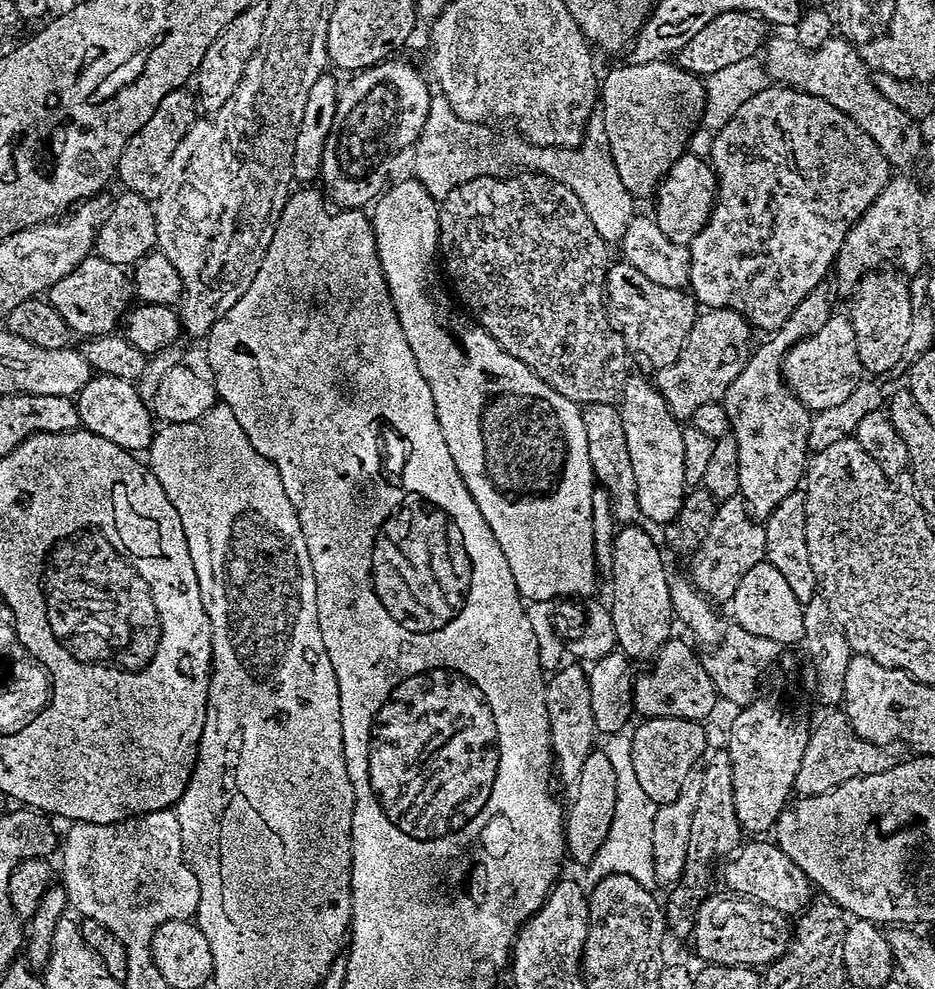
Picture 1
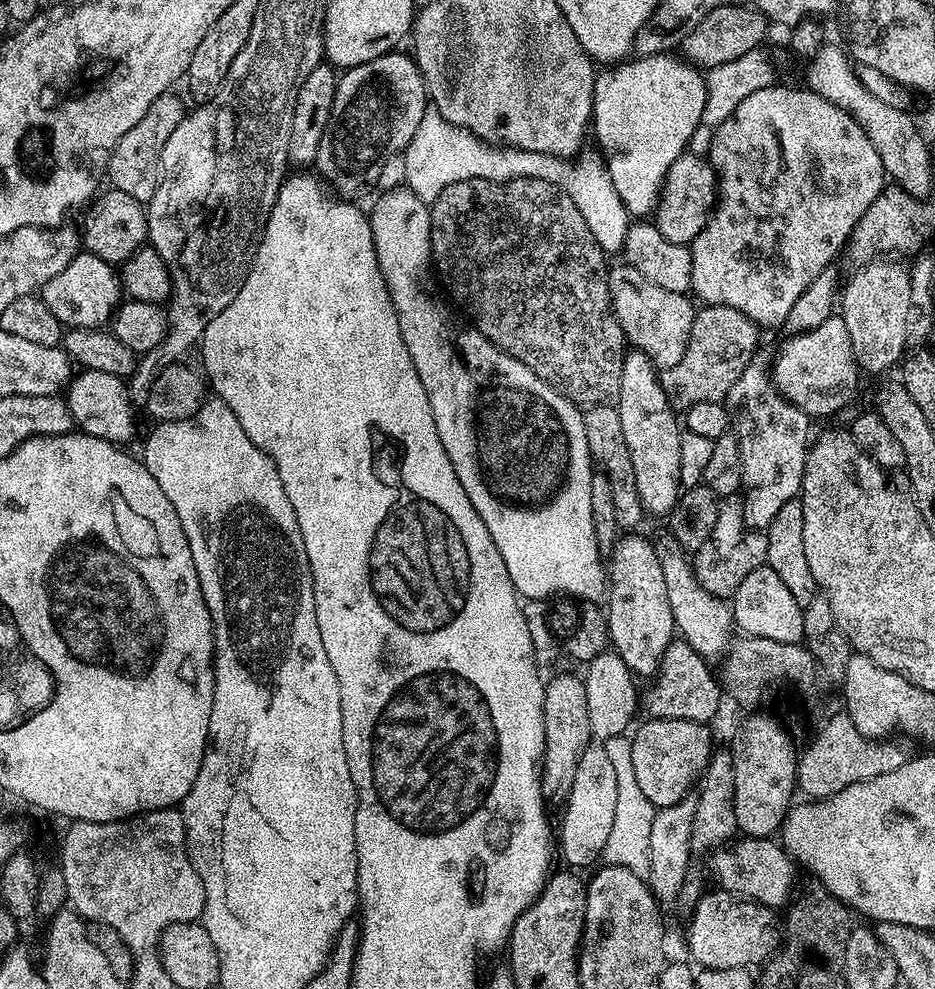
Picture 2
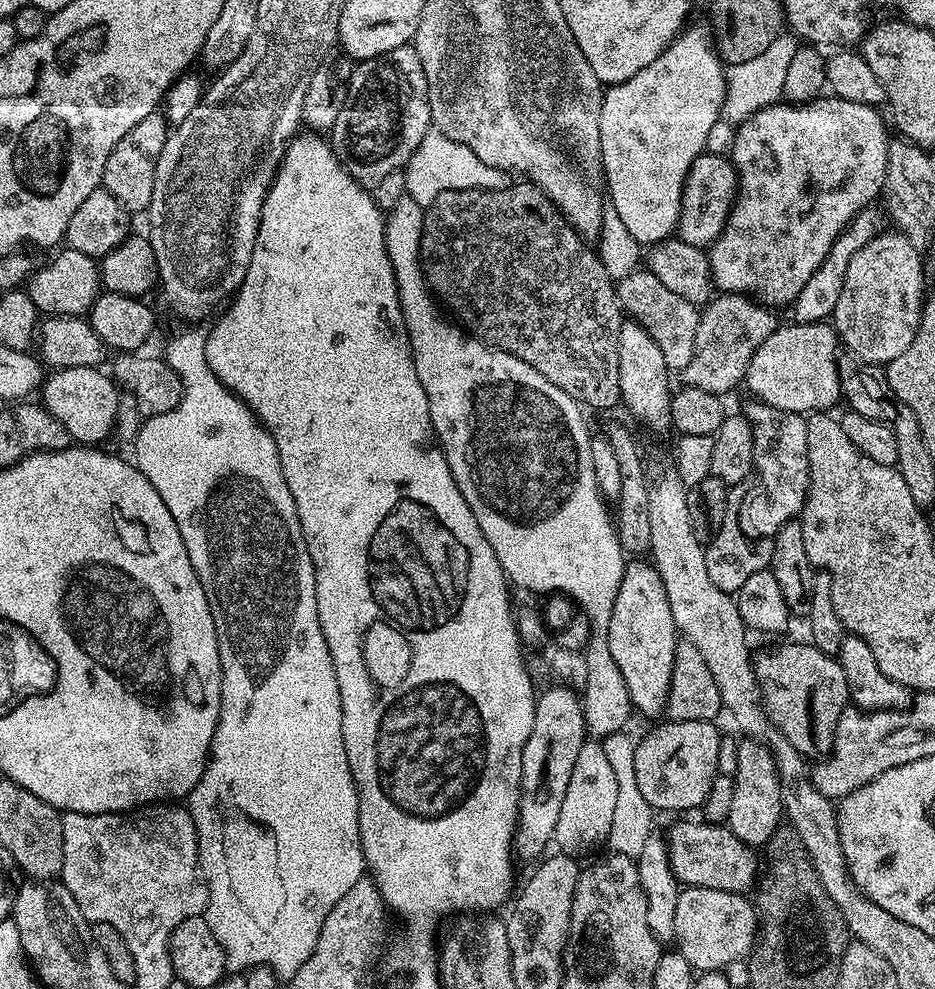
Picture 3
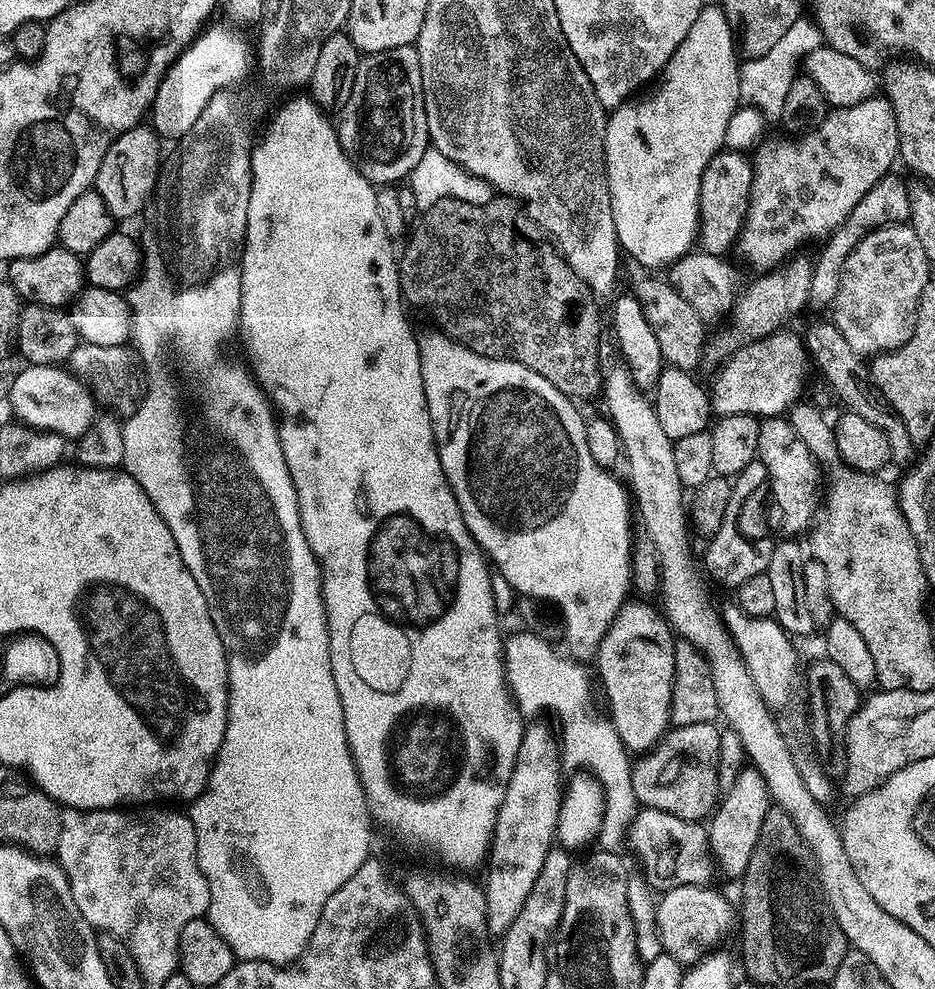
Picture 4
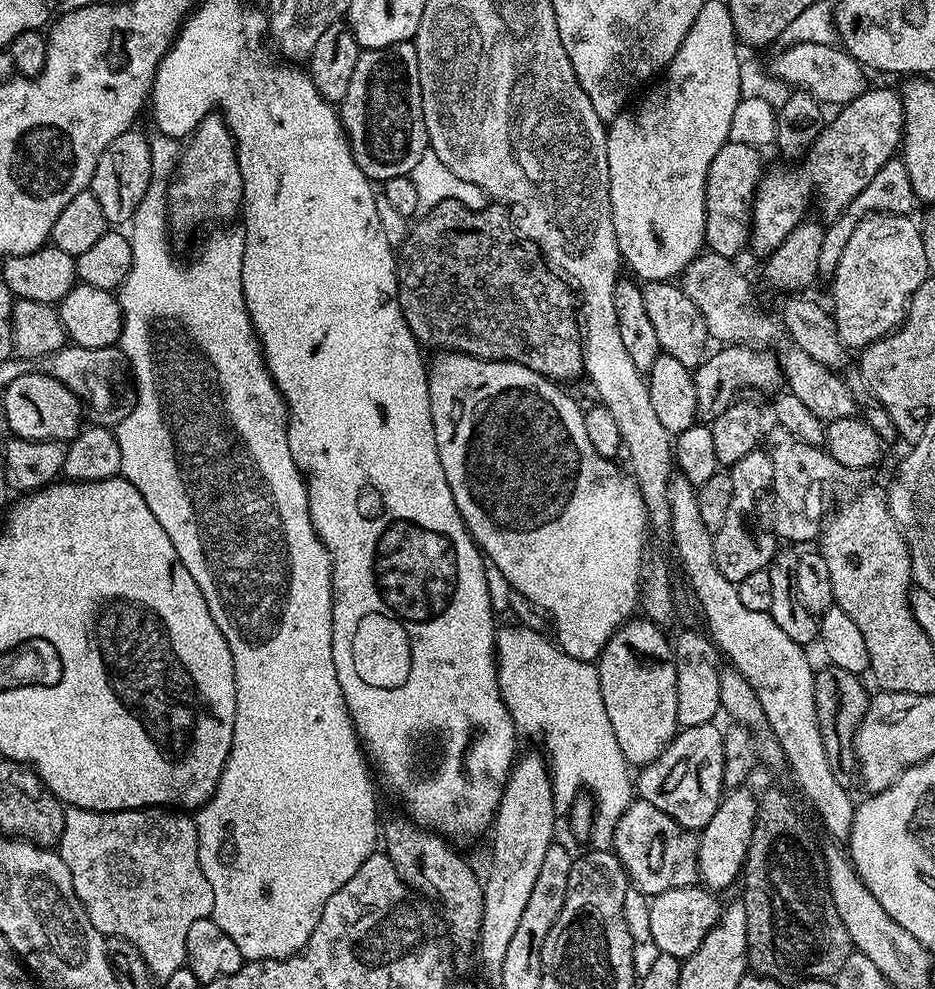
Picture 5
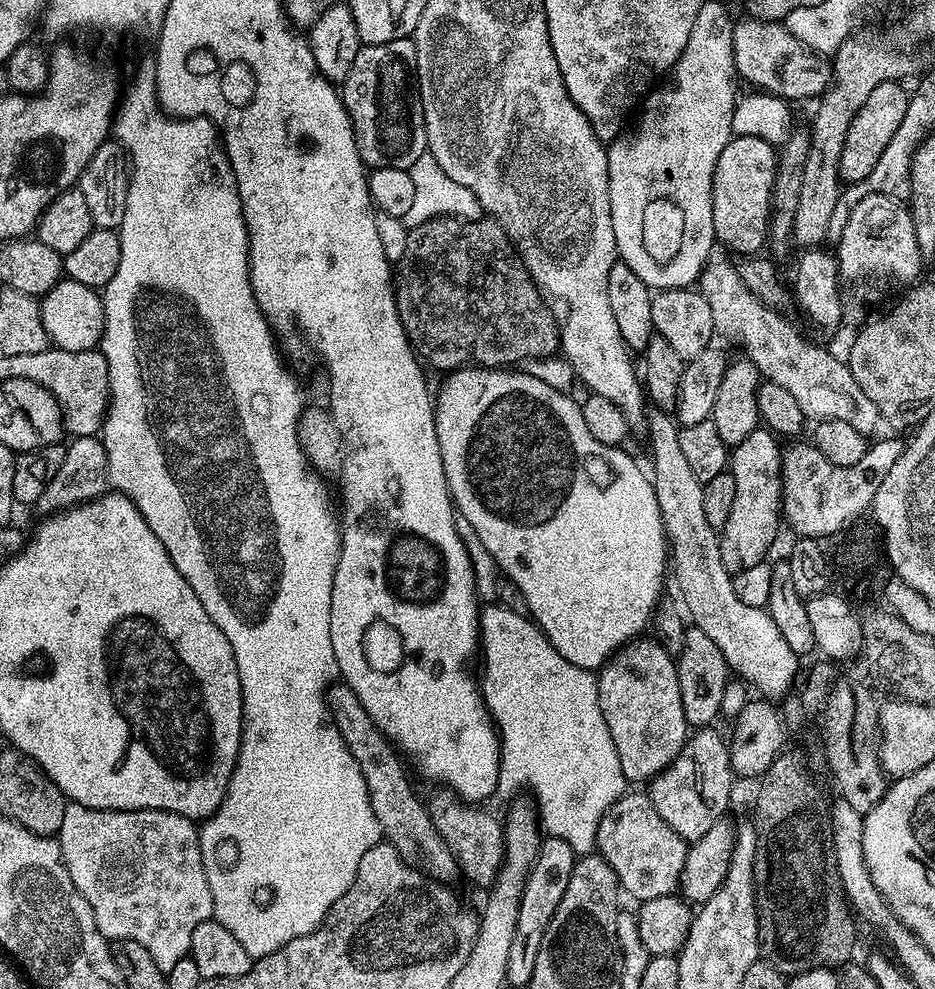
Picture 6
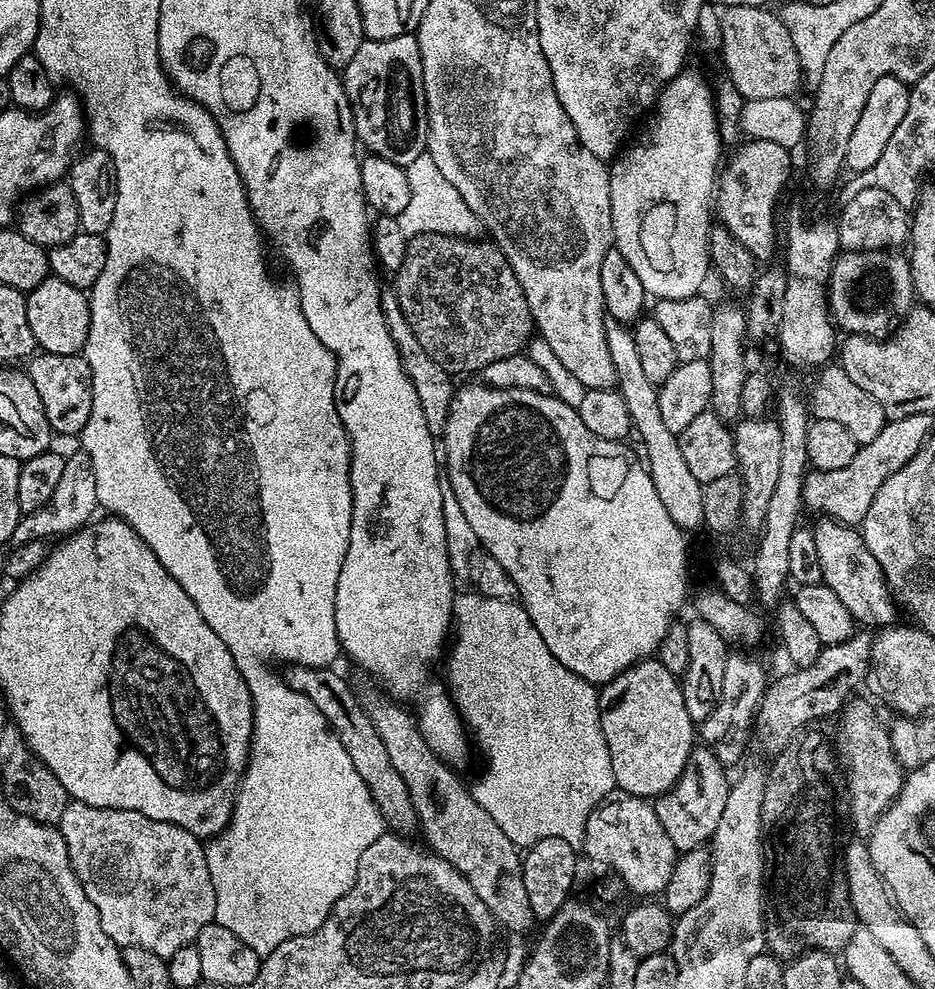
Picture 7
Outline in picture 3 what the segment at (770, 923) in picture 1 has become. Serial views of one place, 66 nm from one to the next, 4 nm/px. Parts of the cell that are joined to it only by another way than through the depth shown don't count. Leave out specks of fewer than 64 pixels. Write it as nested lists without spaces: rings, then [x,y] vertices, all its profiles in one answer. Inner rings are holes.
[[[685,887],[677,895],[674,906],[674,928],[671,939],[676,940],[675,951],[690,962],[690,966],[697,972],[719,972],[728,970],[731,964],[736,964],[745,959],[755,948],[758,939],[758,917],[753,901],[747,895],[713,888]]]

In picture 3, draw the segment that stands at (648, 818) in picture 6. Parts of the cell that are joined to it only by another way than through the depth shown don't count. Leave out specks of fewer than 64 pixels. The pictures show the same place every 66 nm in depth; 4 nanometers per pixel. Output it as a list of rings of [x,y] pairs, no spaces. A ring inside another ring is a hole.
[[[692,818],[677,819],[680,821],[666,832],[668,866],[672,875],[684,886],[747,893],[747,888],[757,883],[762,868],[757,849],[742,843],[727,827],[707,822],[695,824],[688,819]]]

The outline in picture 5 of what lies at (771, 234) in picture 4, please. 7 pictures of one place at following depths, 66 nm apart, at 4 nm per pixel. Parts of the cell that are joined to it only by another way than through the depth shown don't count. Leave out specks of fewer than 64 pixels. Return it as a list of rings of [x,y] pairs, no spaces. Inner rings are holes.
[[[869,87],[837,112],[840,113],[823,125],[810,149],[792,169],[772,168],[761,175],[752,205],[751,251],[771,254],[782,246],[789,234],[805,223],[804,215],[812,204],[812,195],[816,195],[828,218],[839,216],[841,210],[866,190],[870,178],[897,155],[904,134],[904,107],[895,87]]]

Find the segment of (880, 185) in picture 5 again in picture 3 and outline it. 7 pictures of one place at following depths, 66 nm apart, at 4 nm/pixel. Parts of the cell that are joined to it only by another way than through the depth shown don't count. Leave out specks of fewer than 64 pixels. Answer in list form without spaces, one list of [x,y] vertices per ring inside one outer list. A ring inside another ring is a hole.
[[[876,207],[863,208],[845,226],[840,237],[834,242],[834,246],[830,246],[830,254],[826,254],[826,258],[822,258],[822,266],[818,266],[818,270],[814,270],[814,274],[810,274],[806,286],[802,286],[798,298],[790,305],[790,311],[796,315],[793,316],[795,323],[823,324],[831,317],[834,306],[838,306],[838,297],[842,294],[842,285],[846,282],[846,269],[849,268],[854,254],[858,254],[858,250],[862,250],[862,246],[866,246],[866,242],[870,242],[879,235],[885,227],[883,225],[884,212]]]

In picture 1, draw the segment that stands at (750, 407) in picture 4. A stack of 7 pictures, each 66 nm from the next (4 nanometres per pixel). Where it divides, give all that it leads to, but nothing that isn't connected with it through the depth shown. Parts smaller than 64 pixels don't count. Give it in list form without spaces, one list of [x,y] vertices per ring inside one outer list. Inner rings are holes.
[[[833,314],[826,322],[826,326],[818,330],[818,334],[799,340],[784,355],[784,380],[812,414],[830,410],[830,406],[838,406],[839,403],[846,402],[850,394],[854,394],[854,390],[862,382],[862,369],[858,358],[858,342],[854,342],[854,326],[849,322],[847,315]]]

